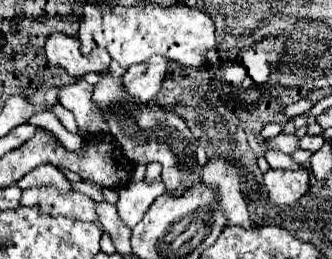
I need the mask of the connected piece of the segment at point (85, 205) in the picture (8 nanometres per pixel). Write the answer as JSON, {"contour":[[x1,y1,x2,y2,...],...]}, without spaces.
{"contour":[[34,186,22,190,20,198,22,206,40,206,42,214,52,214,52,216,66,216,72,220,82,220,82,222,98,222,98,216,94,212,94,200,76,192,60,192,54,186]]}

